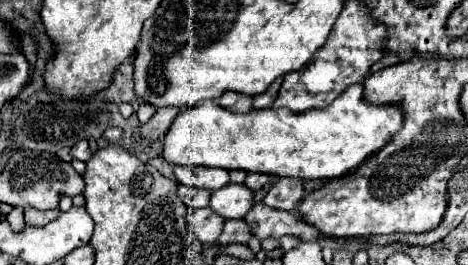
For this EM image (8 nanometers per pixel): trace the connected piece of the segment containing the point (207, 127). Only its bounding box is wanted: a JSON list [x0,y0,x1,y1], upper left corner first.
[163,84,403,180]

